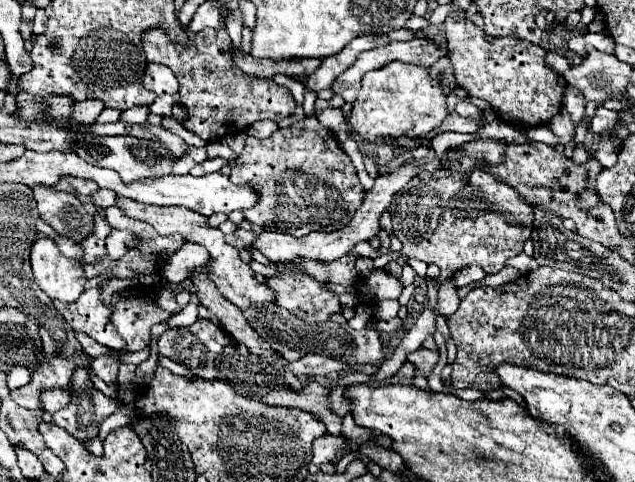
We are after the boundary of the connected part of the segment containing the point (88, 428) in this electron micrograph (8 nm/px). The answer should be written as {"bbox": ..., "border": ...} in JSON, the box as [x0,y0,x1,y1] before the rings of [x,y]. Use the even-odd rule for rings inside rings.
{"bbox":[52,368,120,442],"border":[[[76,368],[72,376],[72,400],[70,406],[52,414],[52,420],[62,426],[70,436],[86,442],[98,436],[100,422],[118,410],[120,402],[94,390],[90,382],[90,370]]]}

